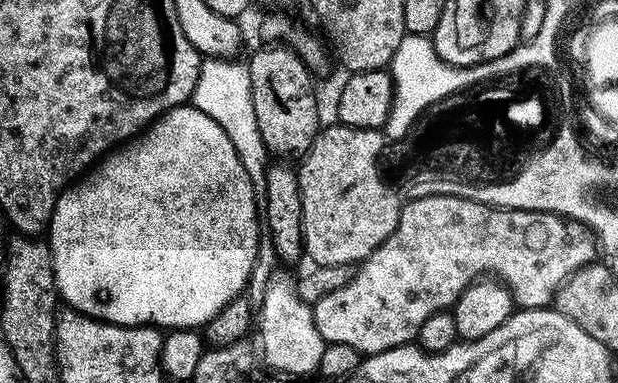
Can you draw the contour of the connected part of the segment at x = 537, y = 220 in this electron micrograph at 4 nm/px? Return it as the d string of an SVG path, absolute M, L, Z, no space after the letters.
M431 194L425 198L406 200L402 204L399 223L395 227L395 231L391 231L391 235L387 235L384 243L370 257L365 258L356 266L354 277L345 286L323 295L321 299L312 304L315 327L327 343L347 343L347 347L355 347L355 351L362 355L386 353L389 349L416 342L419 327L423 327L423 323L427 323L427 319L431 319L431 315L452 310L453 306L457 304L457 300L464 295L465 288L472 285L482 275L489 274L500 281L512 293L514 306L523 309L543 309L554 304L561 284L570 275L582 269L584 265L592 265L598 260L597 253L599 254L599 241L593 230L588 225L580 221L566 219L559 213L544 213L541 210L502 209L499 206L484 205L481 202L449 194Z

